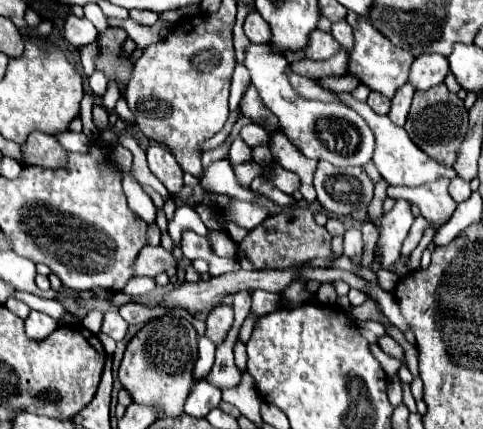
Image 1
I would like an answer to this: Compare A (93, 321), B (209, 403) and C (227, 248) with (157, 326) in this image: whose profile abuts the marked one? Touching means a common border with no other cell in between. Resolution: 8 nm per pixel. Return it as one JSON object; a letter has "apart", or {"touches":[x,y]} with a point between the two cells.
{"A":"apart","B":{"touches":[187,397]},"C":"apart"}

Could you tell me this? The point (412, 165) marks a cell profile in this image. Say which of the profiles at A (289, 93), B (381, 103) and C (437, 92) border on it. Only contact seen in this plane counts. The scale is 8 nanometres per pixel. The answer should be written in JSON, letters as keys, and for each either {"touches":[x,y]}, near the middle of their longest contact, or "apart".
{"A":{"touches":[365,122]},"B":{"touches":[373,110]},"C":{"touches":[423,151]}}

